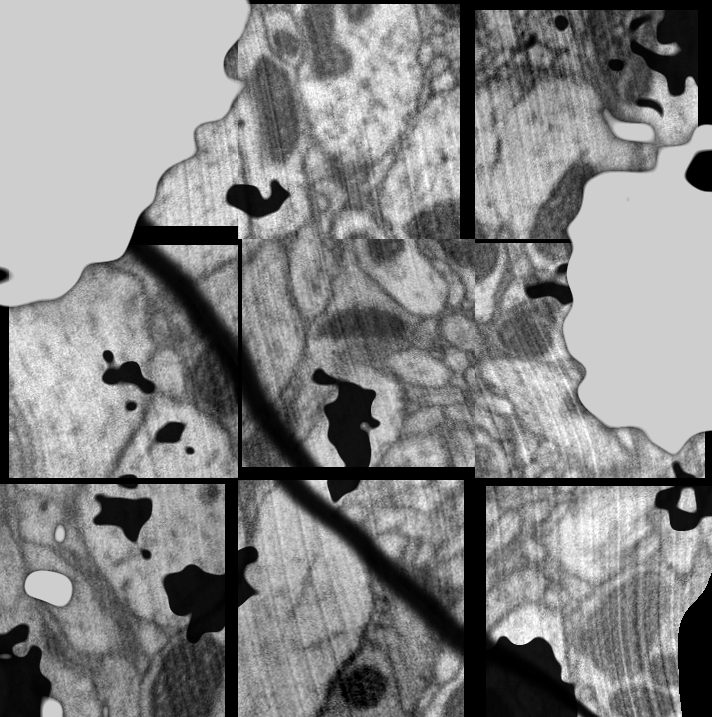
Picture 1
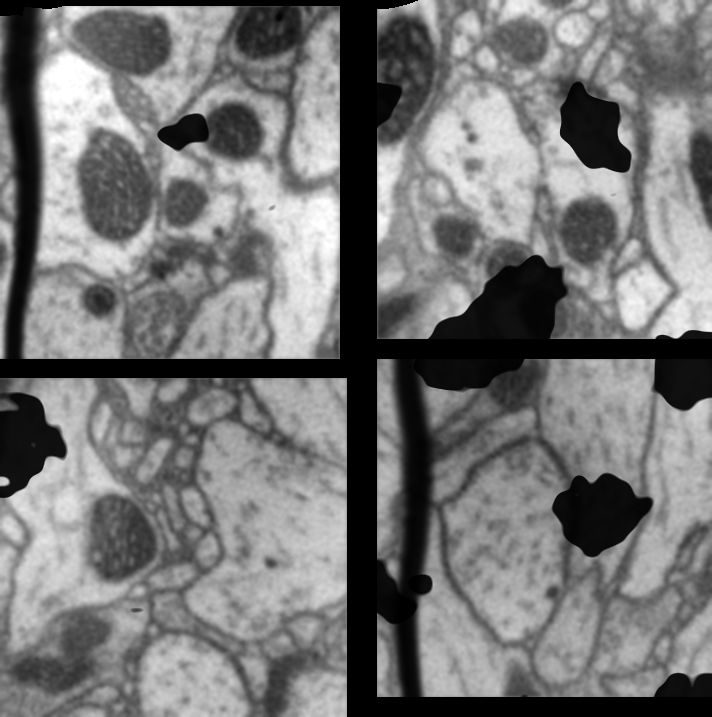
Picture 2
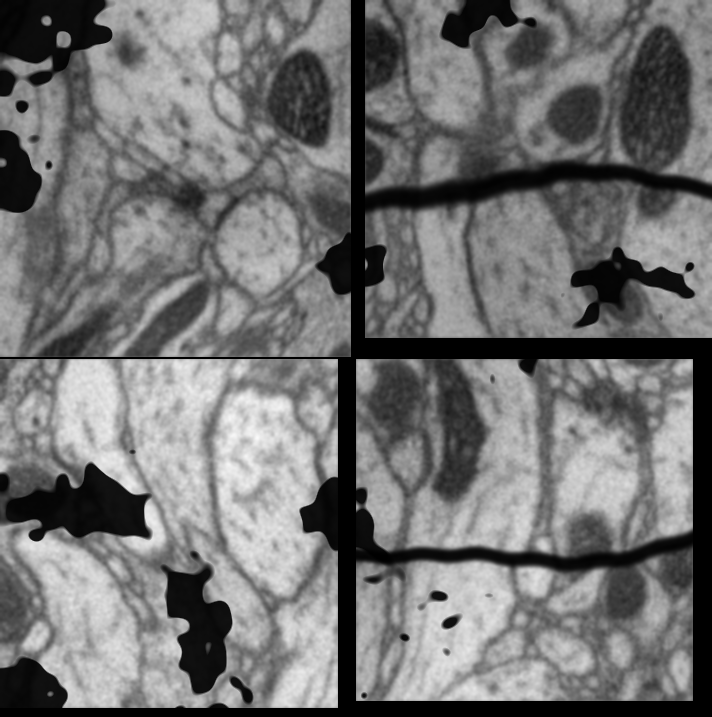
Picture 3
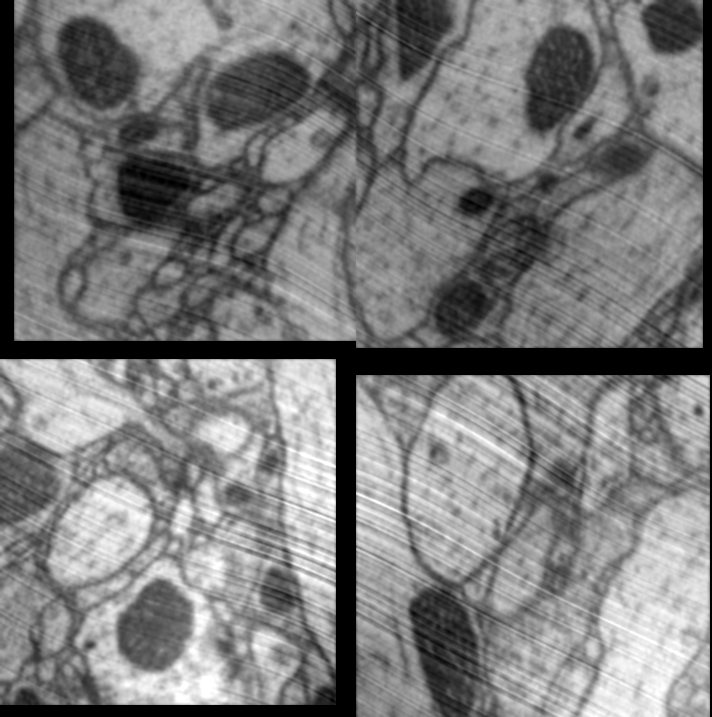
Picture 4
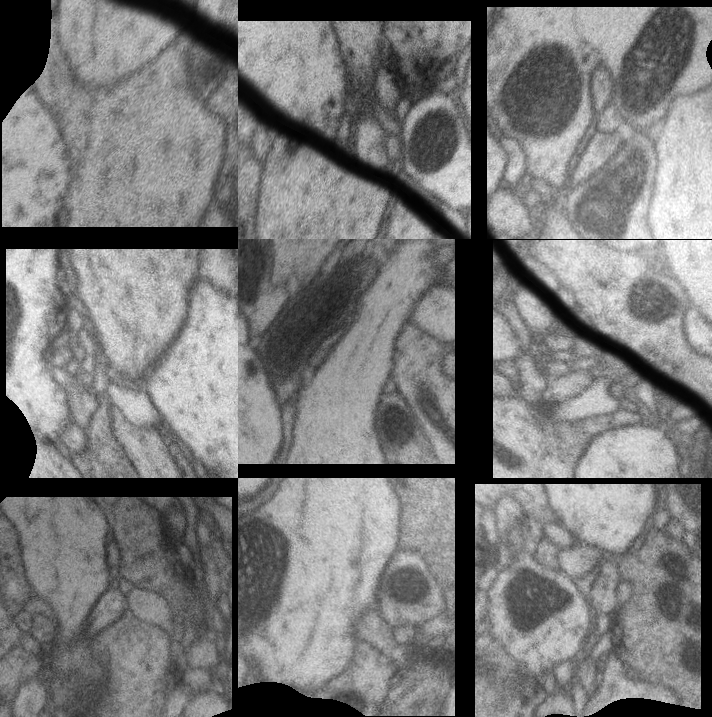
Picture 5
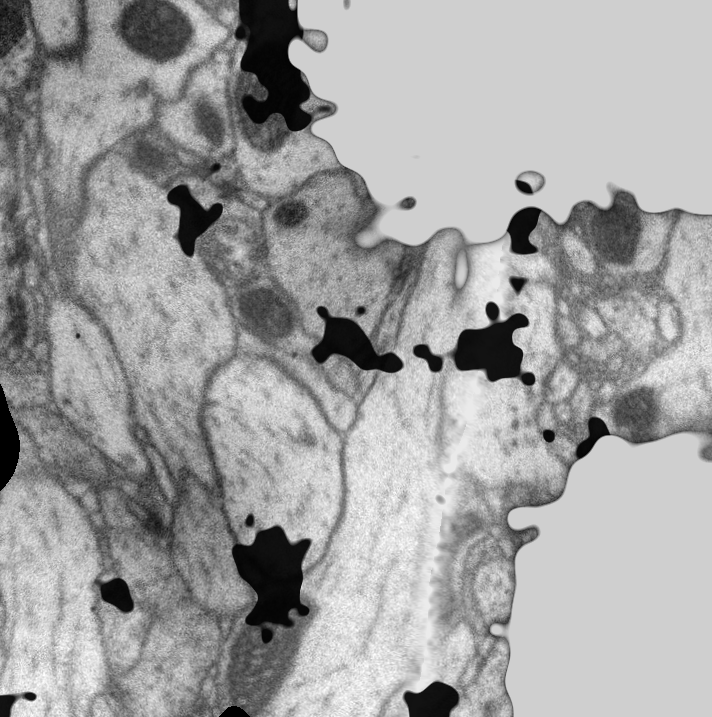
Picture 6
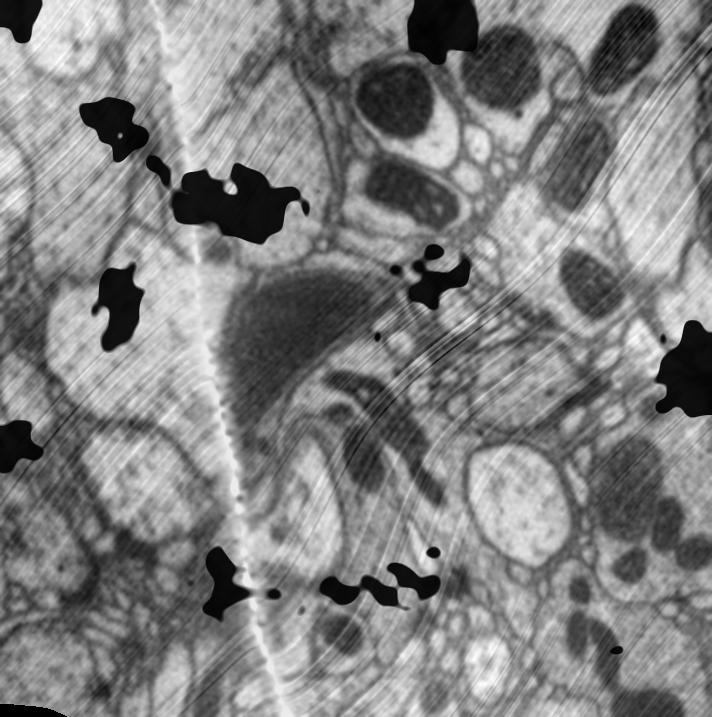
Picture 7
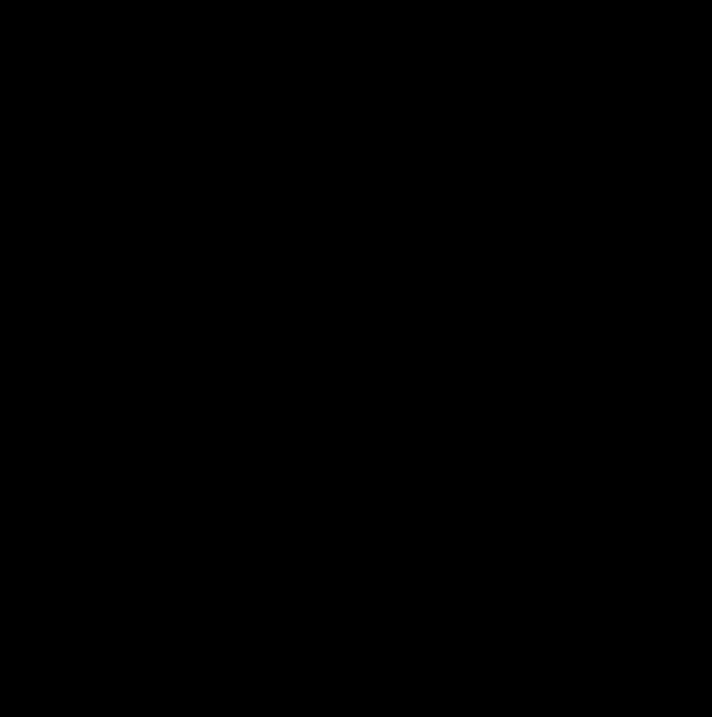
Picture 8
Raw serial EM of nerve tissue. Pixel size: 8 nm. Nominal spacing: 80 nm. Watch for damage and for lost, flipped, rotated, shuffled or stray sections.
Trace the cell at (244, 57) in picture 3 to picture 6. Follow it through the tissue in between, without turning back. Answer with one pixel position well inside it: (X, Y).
(565, 382)

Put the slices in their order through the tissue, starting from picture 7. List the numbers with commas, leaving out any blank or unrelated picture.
7, 5, 1, 4, 6, 2, 3

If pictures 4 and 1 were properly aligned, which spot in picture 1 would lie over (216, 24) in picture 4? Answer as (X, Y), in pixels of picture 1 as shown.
(491, 187)

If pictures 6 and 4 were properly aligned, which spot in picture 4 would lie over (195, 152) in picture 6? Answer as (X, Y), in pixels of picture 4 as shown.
(604, 144)

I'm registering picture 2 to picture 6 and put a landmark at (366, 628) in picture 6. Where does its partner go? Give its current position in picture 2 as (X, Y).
(432, 680)

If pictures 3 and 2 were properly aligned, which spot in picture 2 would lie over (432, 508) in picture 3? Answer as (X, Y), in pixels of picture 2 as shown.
(4, 231)

